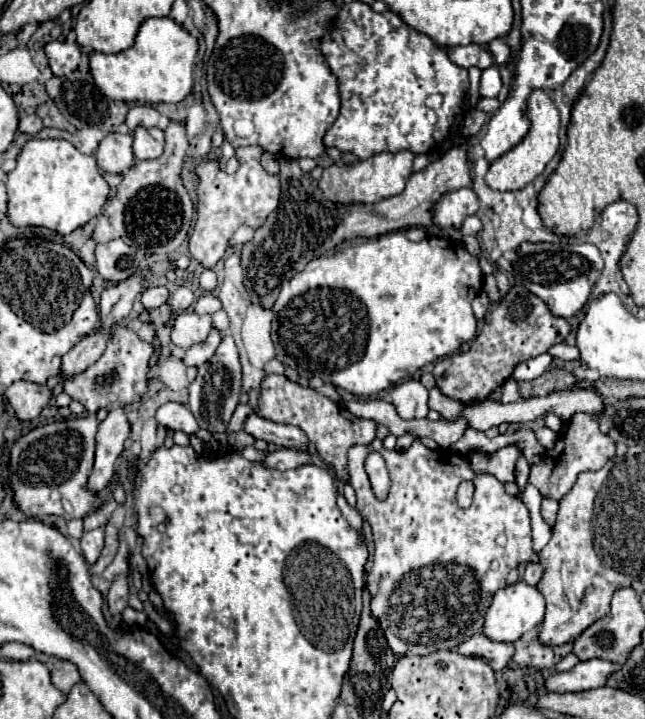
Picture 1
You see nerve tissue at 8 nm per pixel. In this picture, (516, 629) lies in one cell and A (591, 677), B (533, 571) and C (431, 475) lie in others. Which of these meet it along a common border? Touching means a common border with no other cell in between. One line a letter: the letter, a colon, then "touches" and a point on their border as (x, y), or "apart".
A: apart
B: touches (529, 583)
C: touches (490, 605)

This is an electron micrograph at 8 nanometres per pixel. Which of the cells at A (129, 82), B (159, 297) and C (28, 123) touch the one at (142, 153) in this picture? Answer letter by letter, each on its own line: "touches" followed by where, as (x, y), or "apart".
A: apart
B: apart
C: apart

